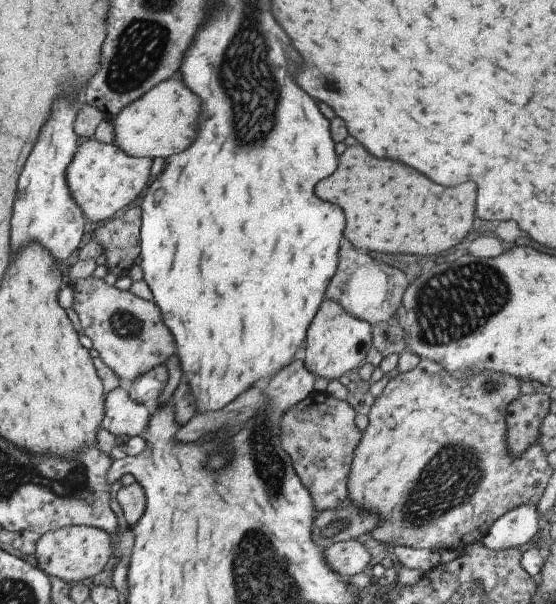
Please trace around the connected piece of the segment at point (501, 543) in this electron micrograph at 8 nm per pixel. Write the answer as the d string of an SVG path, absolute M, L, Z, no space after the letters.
M524 504L494 522L480 543L496 551L517 548L530 540L535 542L540 527L536 506Z

